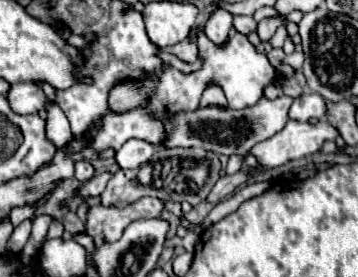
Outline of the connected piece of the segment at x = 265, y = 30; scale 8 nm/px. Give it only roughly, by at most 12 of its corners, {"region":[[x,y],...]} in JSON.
{"region":[[286,16],[264,18],[258,24],[258,36],[268,42],[278,26],[286,26]]}

